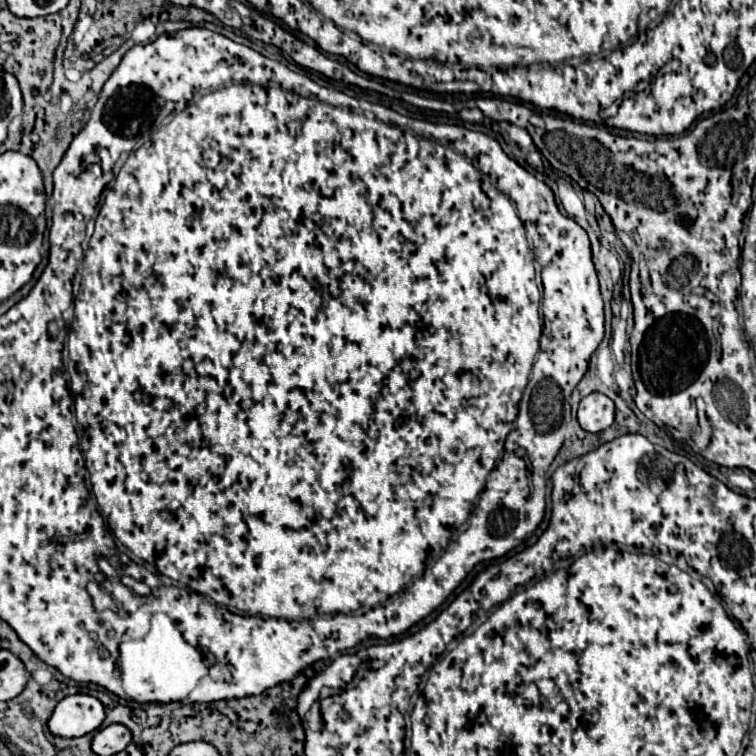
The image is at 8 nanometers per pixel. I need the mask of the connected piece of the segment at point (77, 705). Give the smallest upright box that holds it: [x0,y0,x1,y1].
[48,694,104,738]

